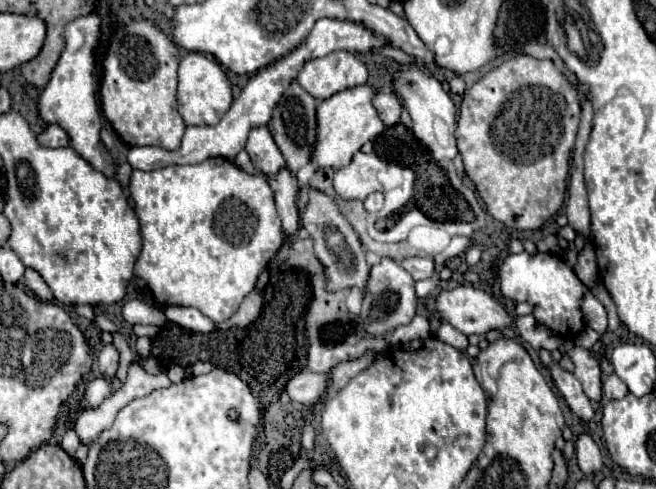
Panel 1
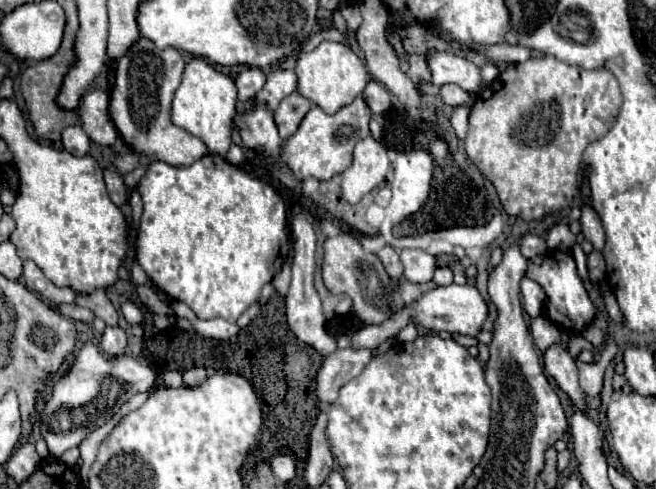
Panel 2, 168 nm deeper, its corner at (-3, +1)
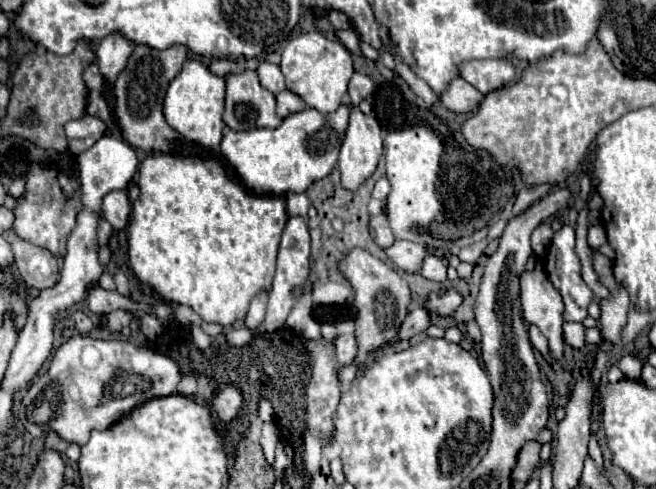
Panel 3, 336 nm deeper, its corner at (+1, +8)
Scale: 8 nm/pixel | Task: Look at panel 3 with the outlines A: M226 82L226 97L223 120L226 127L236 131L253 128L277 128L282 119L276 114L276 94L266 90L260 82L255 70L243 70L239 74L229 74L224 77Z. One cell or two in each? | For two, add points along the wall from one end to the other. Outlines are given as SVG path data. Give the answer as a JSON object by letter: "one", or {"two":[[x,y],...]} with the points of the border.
{"A":"one"}

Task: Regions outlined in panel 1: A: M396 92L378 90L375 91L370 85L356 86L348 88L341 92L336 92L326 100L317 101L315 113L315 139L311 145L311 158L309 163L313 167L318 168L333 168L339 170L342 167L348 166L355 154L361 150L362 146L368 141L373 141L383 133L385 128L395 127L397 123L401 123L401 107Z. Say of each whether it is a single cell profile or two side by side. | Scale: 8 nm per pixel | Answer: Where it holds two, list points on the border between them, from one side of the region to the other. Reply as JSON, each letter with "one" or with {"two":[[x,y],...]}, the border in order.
{"A":{"two":[[375,91],[371,103],[379,119],[386,127]]}}

